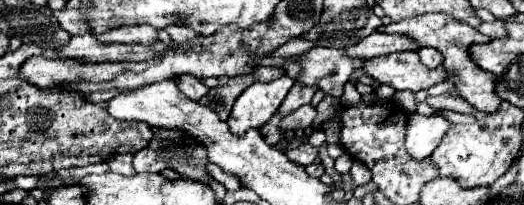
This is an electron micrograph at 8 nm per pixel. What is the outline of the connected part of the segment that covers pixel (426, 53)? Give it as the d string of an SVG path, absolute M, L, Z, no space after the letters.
M422 47L418 51L418 57L420 57L422 65L426 65L428 69L436 69L442 63L442 55L436 49L432 49L432 47Z

